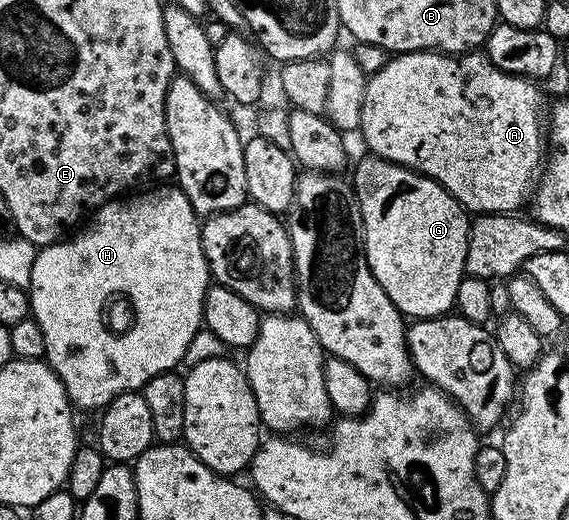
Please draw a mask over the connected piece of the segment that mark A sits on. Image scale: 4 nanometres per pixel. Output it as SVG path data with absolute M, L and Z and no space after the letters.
M423 51L420 53L400 53L391 56L380 71L369 74L366 90L364 91L364 105L360 111L360 134L366 140L366 145L371 154L382 157L397 165L405 165L408 169L417 169L426 177L431 177L436 183L443 185L462 208L471 214L480 213L514 213L522 204L527 204L532 190L536 185L536 178L544 165L544 105L542 109L542 93L529 77L517 77L500 71L490 62L485 52L471 51L461 55L439 53L437 51Z

